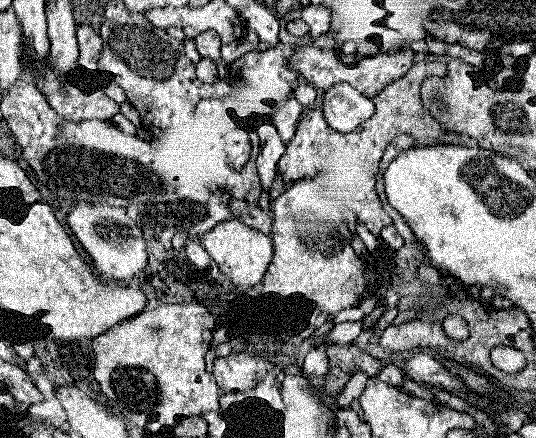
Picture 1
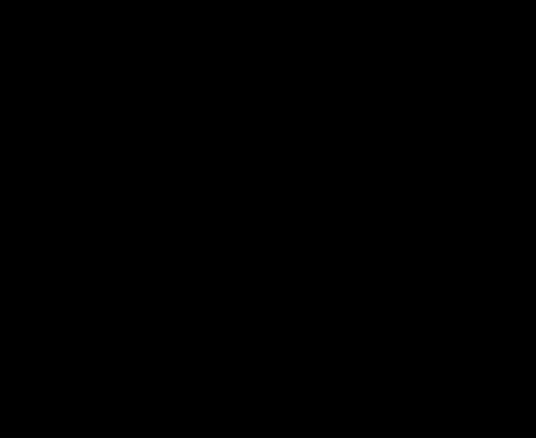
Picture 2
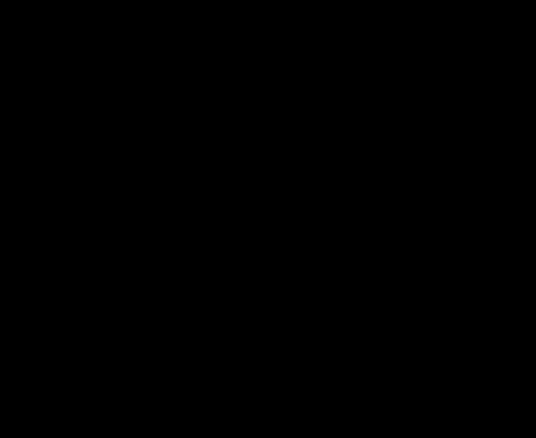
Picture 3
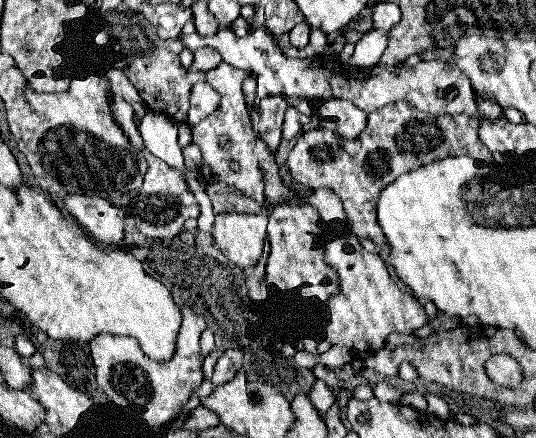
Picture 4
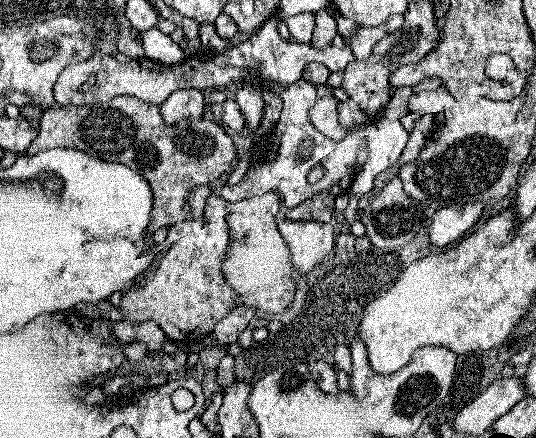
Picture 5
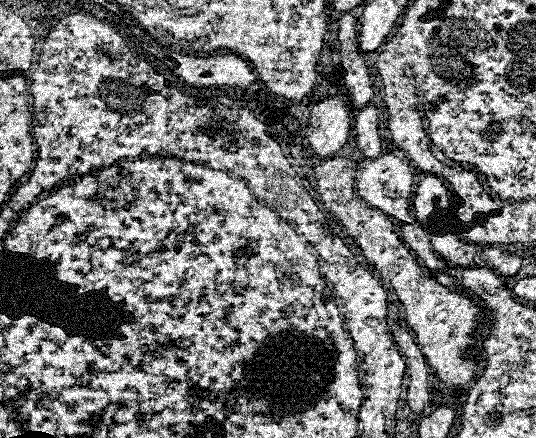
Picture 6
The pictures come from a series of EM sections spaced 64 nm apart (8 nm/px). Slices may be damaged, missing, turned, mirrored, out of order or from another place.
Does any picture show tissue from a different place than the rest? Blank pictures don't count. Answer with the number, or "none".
6

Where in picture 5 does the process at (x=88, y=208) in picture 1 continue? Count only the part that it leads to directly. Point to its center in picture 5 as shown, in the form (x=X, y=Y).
(x=449, y=224)

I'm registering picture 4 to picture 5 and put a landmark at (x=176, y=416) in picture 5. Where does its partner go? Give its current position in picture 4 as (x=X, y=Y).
(x=370, y=434)

